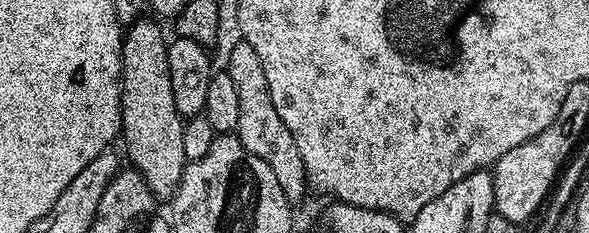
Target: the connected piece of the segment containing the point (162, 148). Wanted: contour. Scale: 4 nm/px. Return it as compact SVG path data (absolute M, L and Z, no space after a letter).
M146 18L138 19L136 22L128 25L124 29L123 39L121 41L121 130L120 135L125 136L125 152L129 155L128 163L137 169L137 172L143 178L143 182L147 182L147 186L151 190L151 194L158 201L168 201L175 194L175 190L179 186L179 182L183 178L183 170L186 166L185 155L183 154L183 130L185 129L185 120L177 110L175 110L175 96L171 94L171 72L167 66L167 36L161 33L161 28L156 24L158 21L145 20Z

